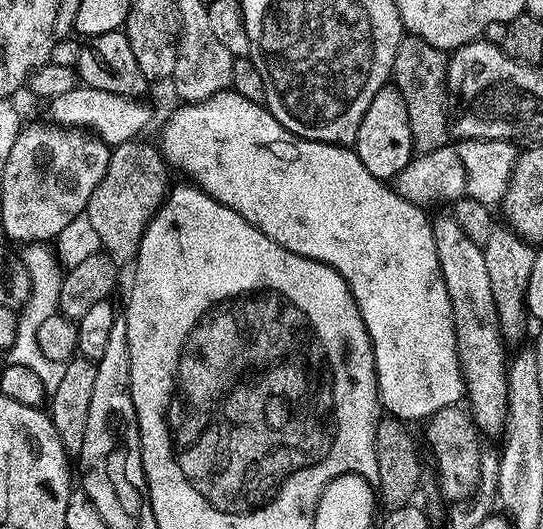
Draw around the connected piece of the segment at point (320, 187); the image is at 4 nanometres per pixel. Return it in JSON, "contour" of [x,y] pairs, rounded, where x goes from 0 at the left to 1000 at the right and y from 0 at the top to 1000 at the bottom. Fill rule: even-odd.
{"contour":[[[418,172],[400,176],[398,181],[387,183],[379,191],[335,195],[326,202],[330,206],[298,236],[295,280],[298,295],[306,299],[308,314],[320,318],[322,312],[331,325],[344,327],[350,333],[344,336],[366,357],[379,363],[390,376],[413,384],[427,399],[435,399],[435,406],[442,406],[451,418],[464,422],[464,429],[471,429],[481,440],[494,444],[508,459],[516,459],[516,467],[611,505],[634,527],[634,535],[645,539],[648,558],[656,565],[656,580],[663,588],[663,603],[670,603],[681,647],[689,650],[689,692],[692,694],[696,756],[702,771],[713,783],[729,784],[737,796],[764,800],[762,796],[770,794],[775,798],[781,784],[810,777],[820,766],[843,766],[855,750],[851,696],[847,679],[840,671],[832,573],[823,569],[818,527],[807,520],[807,484],[792,444],[794,420],[790,416],[777,418],[775,406],[770,405],[775,401],[766,399],[764,389],[735,372],[731,355],[707,353],[705,344],[674,325],[672,316],[659,310],[657,295],[648,293],[643,280],[602,278],[593,267],[545,263],[541,253],[529,251],[527,242],[512,234],[506,221],[497,219],[495,206],[449,187],[449,180]]]}

